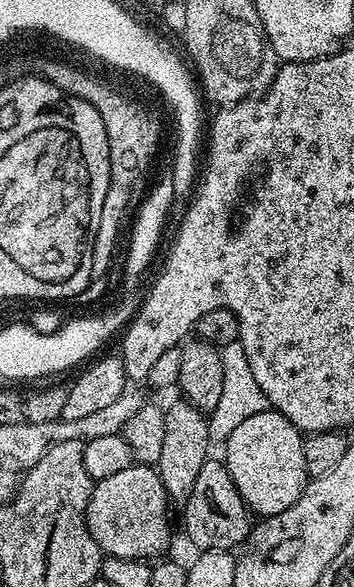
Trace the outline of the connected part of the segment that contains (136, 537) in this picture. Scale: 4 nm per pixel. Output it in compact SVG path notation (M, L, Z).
M133 464L92 485L85 515L87 530L104 555L151 560L159 556L154 554L161 553L167 542L167 526L163 523L163 509L166 506L169 506L169 497L156 467L151 464Z

